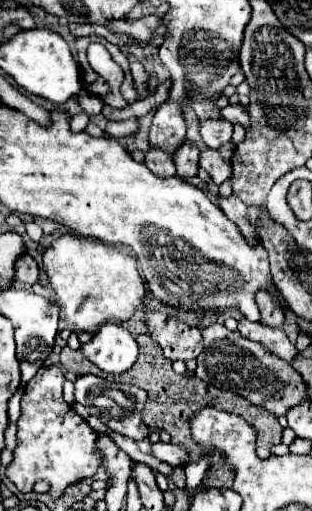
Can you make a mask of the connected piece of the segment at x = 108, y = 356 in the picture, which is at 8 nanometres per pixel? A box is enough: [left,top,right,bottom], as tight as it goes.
[82,324,138,374]

